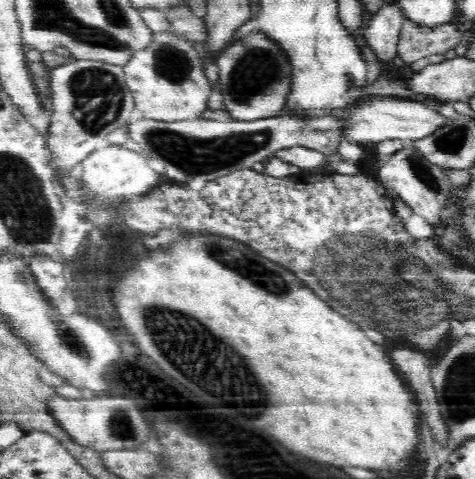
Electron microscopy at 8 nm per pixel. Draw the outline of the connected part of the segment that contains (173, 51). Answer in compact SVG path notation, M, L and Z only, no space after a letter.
M174 30L152 32L150 44L134 52L123 67L135 108L142 112L143 118L162 122L200 119L208 109L211 96L211 85L204 71L205 64L198 57L193 42Z

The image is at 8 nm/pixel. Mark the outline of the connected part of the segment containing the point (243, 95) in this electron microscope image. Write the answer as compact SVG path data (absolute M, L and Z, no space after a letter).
M262 31L251 32L224 47L216 64L220 69L224 109L232 119L253 121L278 117L287 106L291 91L290 59L286 58L286 51Z

